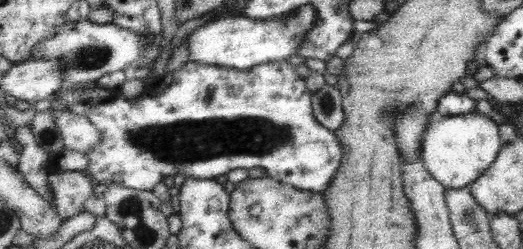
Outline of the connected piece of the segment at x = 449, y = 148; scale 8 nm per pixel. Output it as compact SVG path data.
M481 112L448 116L434 113L427 125L422 145L422 160L429 175L434 176L444 189L462 189L475 182L496 159L501 145L499 124Z

